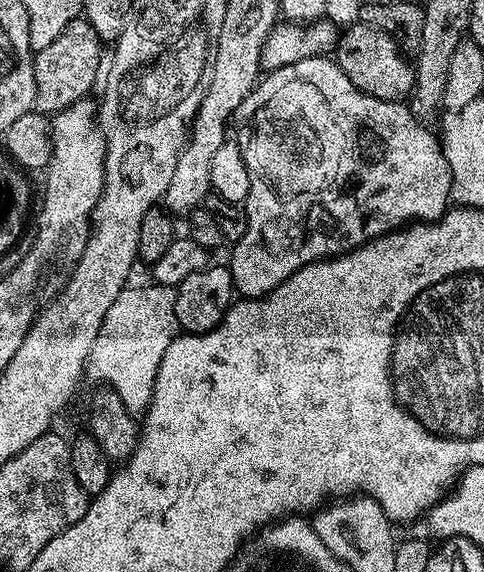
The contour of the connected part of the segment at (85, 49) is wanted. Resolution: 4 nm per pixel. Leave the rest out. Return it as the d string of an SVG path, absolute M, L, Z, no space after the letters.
M84 16L75 18L59 34L49 46L36 50L33 58L35 71L35 103L36 112L52 115L71 107L79 99L89 97L94 92L95 70L99 67L99 59L103 52L100 35L91 27Z

